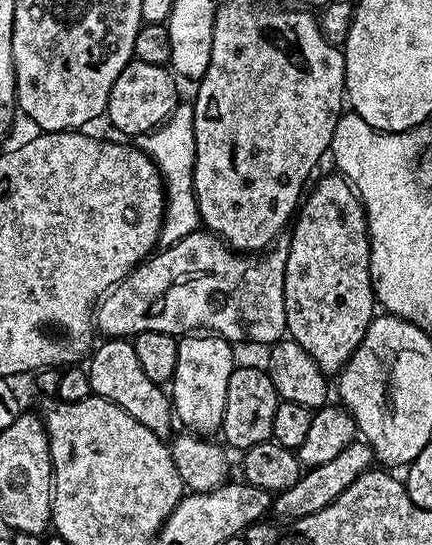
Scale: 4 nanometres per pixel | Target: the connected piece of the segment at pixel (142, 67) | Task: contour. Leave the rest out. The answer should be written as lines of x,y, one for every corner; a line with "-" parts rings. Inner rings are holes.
131,60
117,75
117,83
113,83
113,91
109,91
106,120
111,120
111,125
119,134
127,139
137,139
142,133
149,133
157,126
163,124
175,106
180,104
179,89
175,86
177,77
170,68
153,63
141,63

